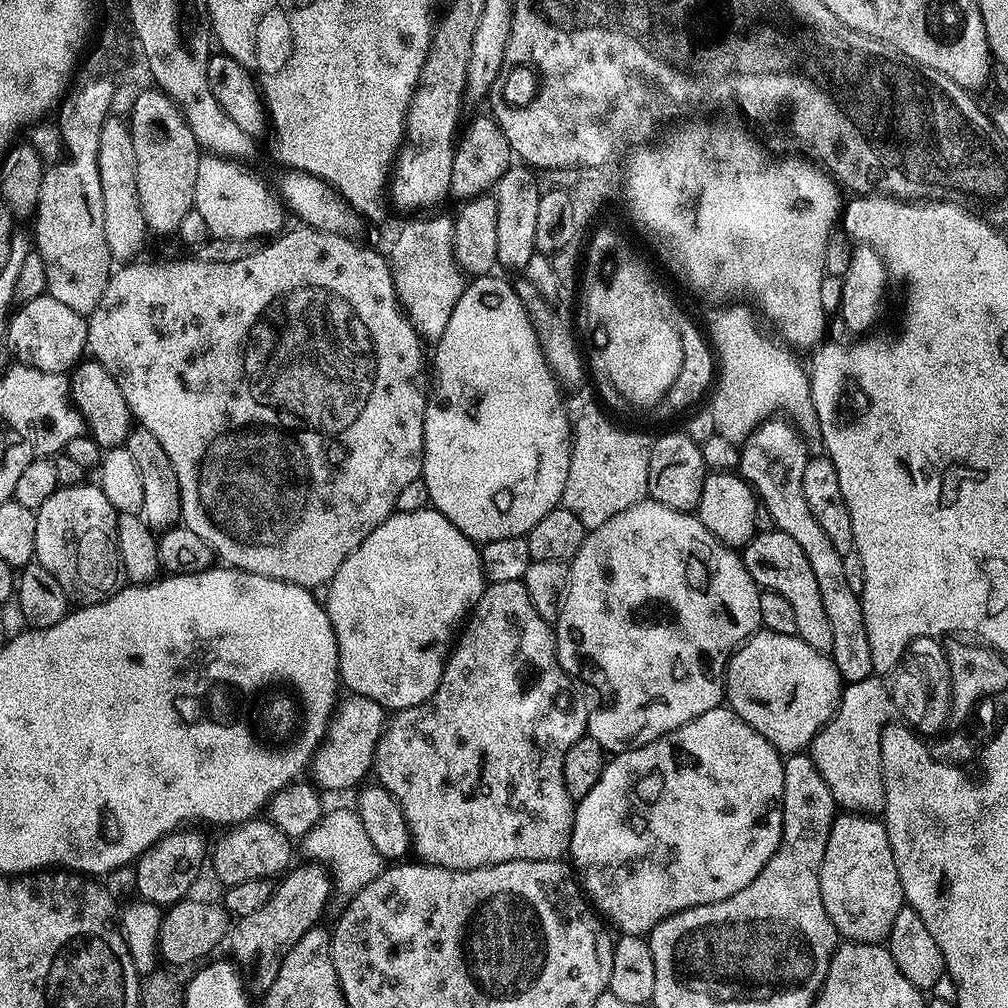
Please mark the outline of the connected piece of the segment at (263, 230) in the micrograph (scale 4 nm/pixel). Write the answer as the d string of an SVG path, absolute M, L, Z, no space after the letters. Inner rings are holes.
M204 154L198 162L194 210L202 214L209 237L218 240L256 240L260 236L271 237L279 233L285 227L285 205L278 196L276 201L275 194L254 173L247 172L243 163L232 158L223 160L222 157L220 154Z

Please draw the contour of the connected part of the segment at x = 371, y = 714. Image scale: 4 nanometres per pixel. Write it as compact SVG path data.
M355 694L347 698L349 700L339 701L332 722L328 725L328 734L324 737L324 743L316 751L310 765L311 775L316 775L315 783L321 789L329 788L332 792L340 792L343 788L355 789L361 783L359 780L367 772L369 775L373 771L376 744L386 731L386 709L381 704Z

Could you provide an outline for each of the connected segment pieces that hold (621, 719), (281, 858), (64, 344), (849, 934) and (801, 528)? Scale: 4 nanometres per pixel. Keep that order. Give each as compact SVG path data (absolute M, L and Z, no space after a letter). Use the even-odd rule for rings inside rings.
M645 498L640 503L630 506L626 510L622 510L622 514L614 514L614 518L610 518L610 522L606 522L602 526L591 529L585 535L582 542L582 550L578 550L578 554L568 564L568 589L566 590L566 598L564 605L560 611L560 616L554 621L554 635L556 637L556 660L560 663L560 669L569 674L576 674L580 671L580 680L584 685L579 685L578 692L582 697L582 703L588 710L588 730L587 735L595 738L599 744L604 747L605 753L615 754L617 752L625 752L631 748L638 746L646 746L646 742L654 742L659 736L664 736L670 730L674 730L678 726L682 726L686 722L690 722L694 718L698 718L698 714L706 714L706 710L714 710L721 707L722 701L725 699L724 694L724 670L728 666L728 658L744 643L748 637L758 631L761 631L760 622L760 593L761 589L750 578L743 559L733 549L727 548L725 544L714 538L714 534L710 534L710 530L706 530L706 526L700 521L699 515L691 512L679 512L678 510L670 510L670 506L662 506L656 500Z
M267 818L247 820L225 832L228 833L217 842L216 849L210 852L210 868L212 864L217 878L224 886L279 877L293 863L293 841Z
M41 298L26 302L15 309L14 315L8 321L6 340L12 343L12 352L19 363L43 372L64 374L81 359L80 348L81 352L87 349L88 326L82 322L78 313L64 308L62 302Z
M840 814L832 822L830 838L826 842L826 854L820 867L820 889L822 906L830 914L837 933L852 942L880 944L887 941L890 926L898 918L898 910L905 907L906 901L902 882L898 878L898 866L894 866L894 854L890 850L890 838L883 823L868 814Z
M784 418L763 420L739 445L738 472L755 492L763 511L765 508L769 518L776 523L773 524L775 531L790 534L790 538L794 538L794 542L802 546L802 554L806 554L806 562L810 562L810 570L814 570L818 594L822 594L822 606L826 606L826 618L830 618L830 626L834 633L834 646L830 653L832 661L841 681L853 684L867 680L873 675L870 638L866 634L864 621L864 605L861 597L854 590L850 590L846 583L846 573L842 571L844 557L838 554L838 550L834 550L834 542L826 538L822 526L814 522L810 506L806 506L806 498L802 494L802 474L806 474L806 466L810 459L807 443L809 444L809 441L795 423Z

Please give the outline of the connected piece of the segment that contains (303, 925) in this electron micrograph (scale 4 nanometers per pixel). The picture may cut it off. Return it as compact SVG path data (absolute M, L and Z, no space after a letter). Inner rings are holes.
M304 862L301 868L295 868L293 867L279 881L280 885L277 883L273 887L271 898L260 910L239 917L230 932L233 952L231 955L241 969L252 968L250 984L253 989L256 987L257 993L260 994L268 992L270 986L274 986L274 978L278 978L282 958L286 958L294 942L298 942L302 934L306 934L321 923L320 915L323 914L324 907L332 896L332 890L334 892L333 877L323 864Z

